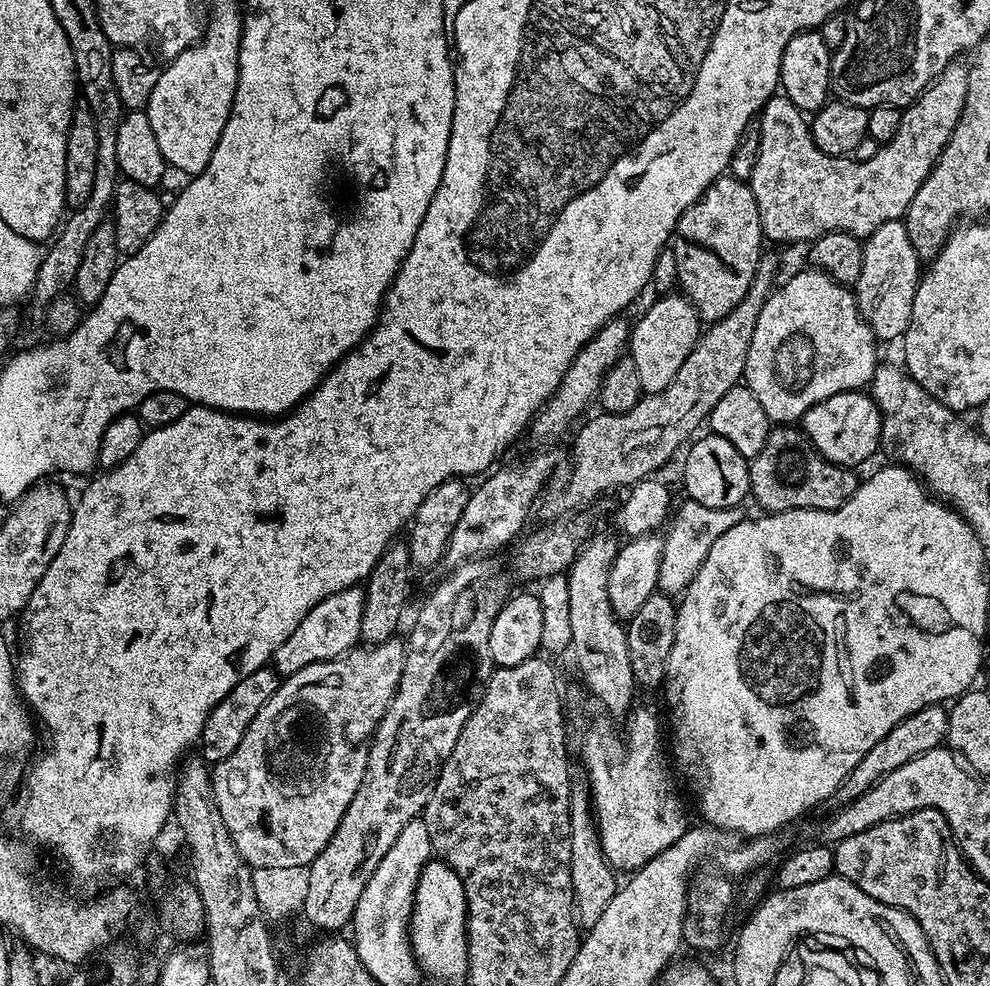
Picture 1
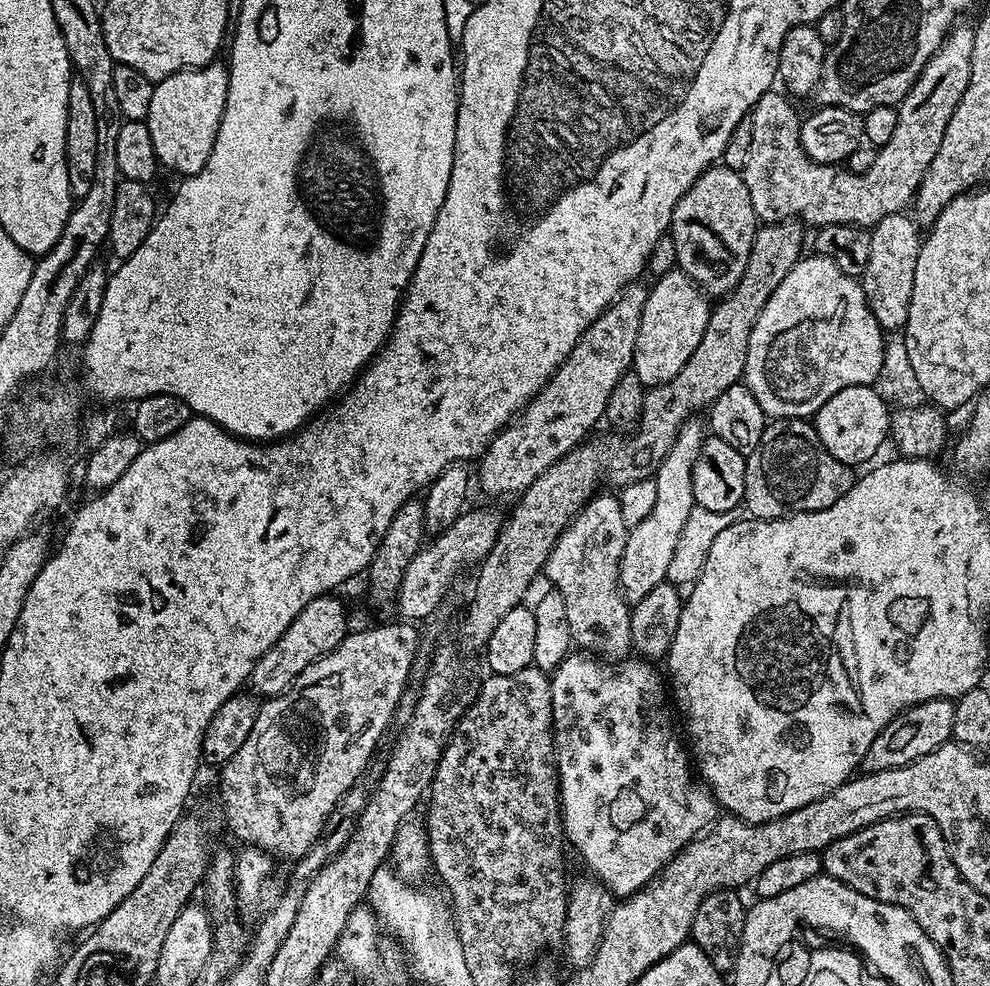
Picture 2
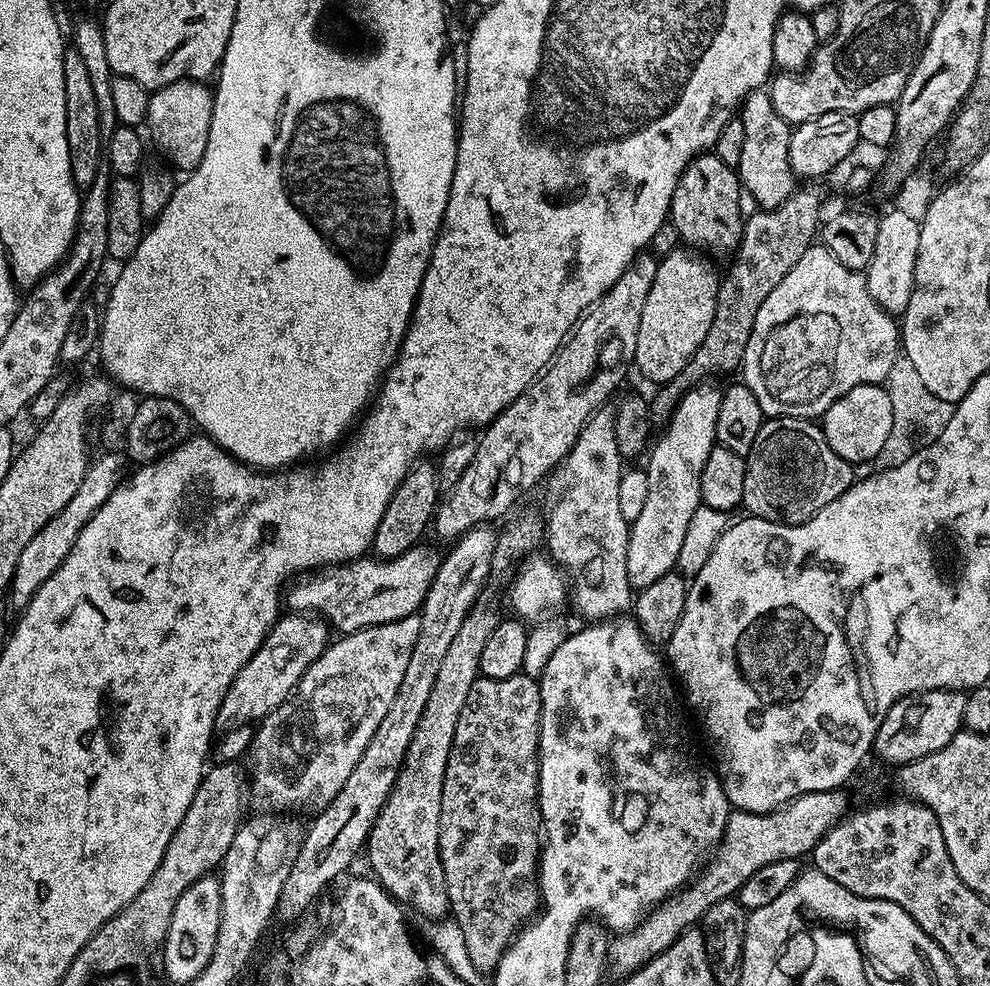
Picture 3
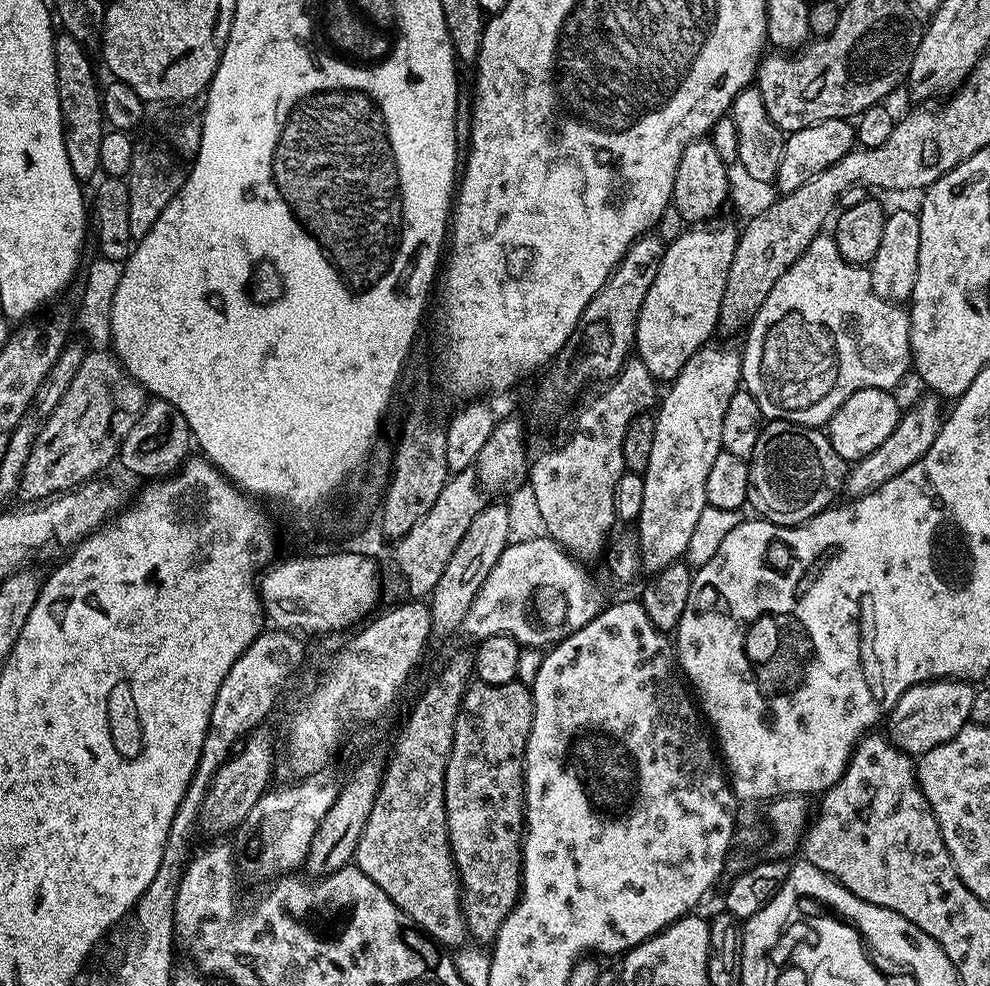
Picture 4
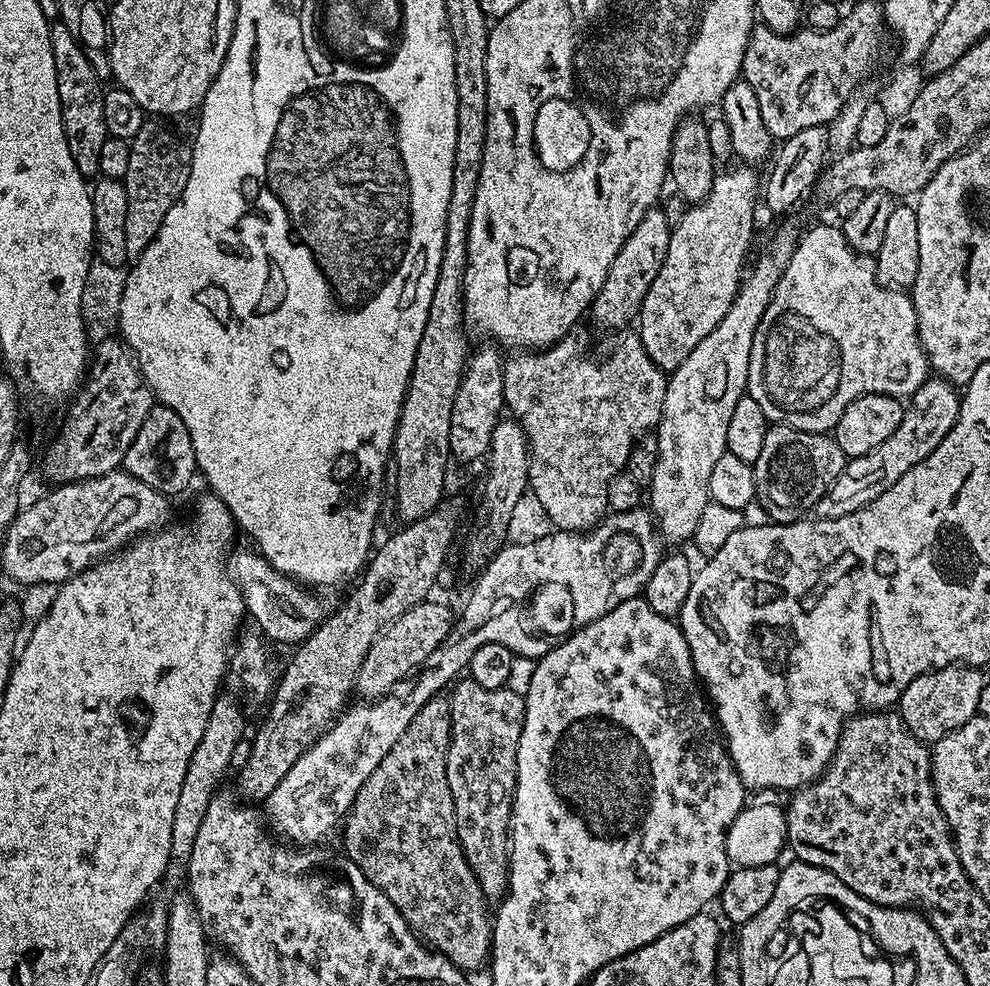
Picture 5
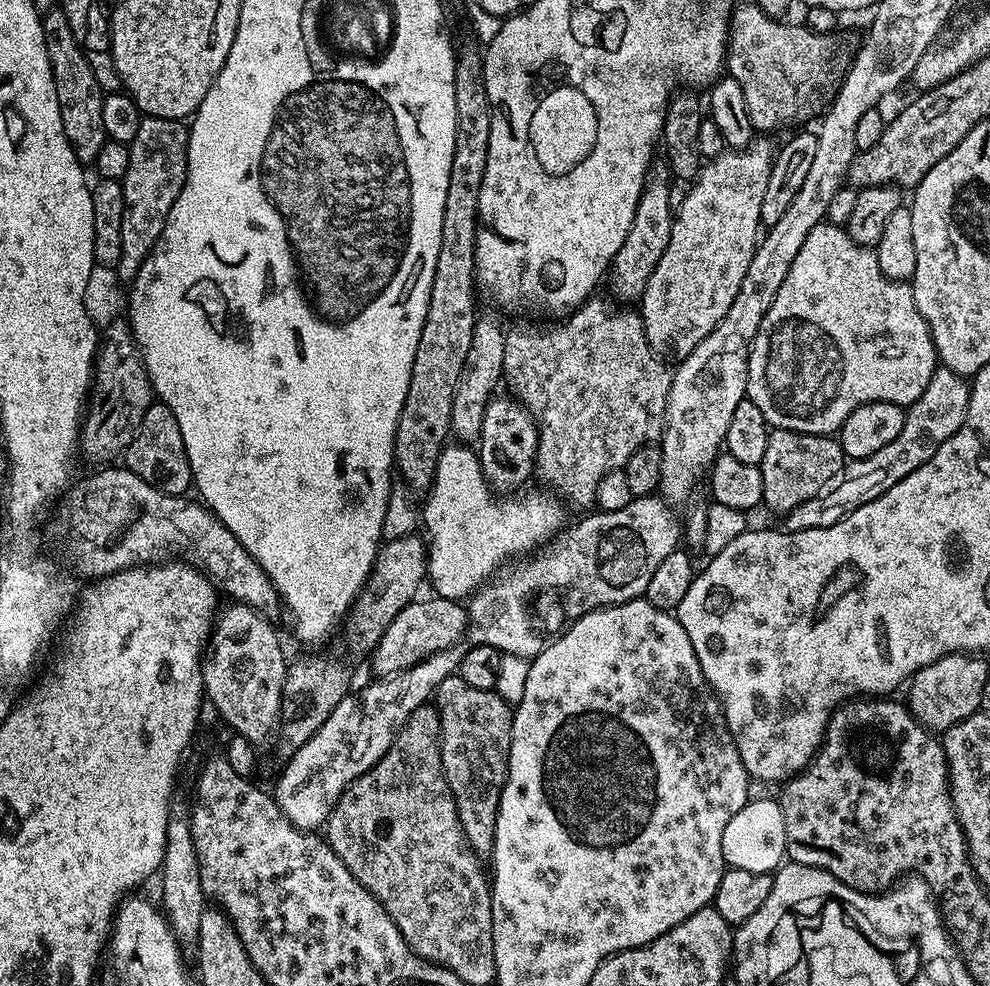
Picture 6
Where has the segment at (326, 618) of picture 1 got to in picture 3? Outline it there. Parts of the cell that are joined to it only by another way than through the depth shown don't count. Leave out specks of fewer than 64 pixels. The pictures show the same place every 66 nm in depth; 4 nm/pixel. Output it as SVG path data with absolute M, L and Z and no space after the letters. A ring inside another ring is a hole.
M284 614L276 621L262 646L238 672L222 706L216 715L216 728L231 730L247 725L248 720L259 722L269 716L296 691L302 674L323 654L330 643L330 628L323 619L312 614Z

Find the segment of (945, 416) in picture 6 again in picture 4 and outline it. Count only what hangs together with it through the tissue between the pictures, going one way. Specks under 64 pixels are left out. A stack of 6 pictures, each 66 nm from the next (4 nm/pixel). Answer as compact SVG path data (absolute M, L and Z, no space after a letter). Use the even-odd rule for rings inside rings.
M924 395L928 396L922 397L909 412L907 409L901 415L898 426L894 426L894 434L890 434L890 438L886 438L886 442L882 442L882 446L878 446L878 450L874 450L874 454L855 461L847 469L843 491L849 492L847 494L849 497L855 498L870 494L878 486L882 486L882 482L890 482L890 478L902 474L902 470L906 470L906 466L914 466L914 462L918 462L926 454L926 450L930 450L930 446L934 446L934 438L939 434L942 423L939 404L941 401L935 395Z

